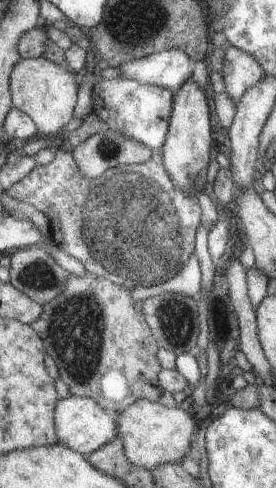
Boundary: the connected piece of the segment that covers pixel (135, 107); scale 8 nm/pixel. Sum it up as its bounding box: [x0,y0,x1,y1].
[91,79,174,153]

